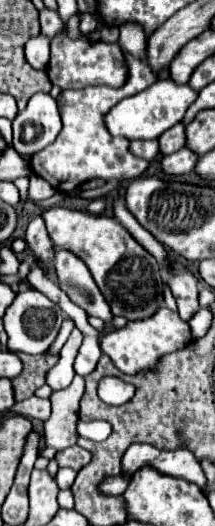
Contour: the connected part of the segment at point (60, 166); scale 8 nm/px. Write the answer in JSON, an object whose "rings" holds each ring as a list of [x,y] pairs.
{"rings":[[[126,22],[120,26],[120,46],[124,48],[122,54],[124,54],[126,66],[128,66],[128,80],[122,88],[98,86],[98,88],[84,88],[84,90],[62,90],[60,96],[56,98],[58,110],[62,116],[62,130],[50,146],[46,146],[42,152],[36,152],[30,158],[32,172],[38,174],[40,178],[44,178],[54,190],[70,192],[76,186],[80,186],[88,180],[94,180],[98,176],[104,176],[102,180],[106,180],[106,182],[110,182],[110,180],[130,182],[148,168],[146,160],[130,156],[130,152],[128,152],[130,142],[126,138],[110,136],[110,132],[104,126],[104,114],[108,112],[108,108],[112,108],[118,100],[122,100],[126,96],[138,94],[140,90],[148,88],[156,80],[156,74],[144,62],[144,50],[146,50],[144,40],[146,40],[146,36],[144,36],[144,30],[140,24]]]}

